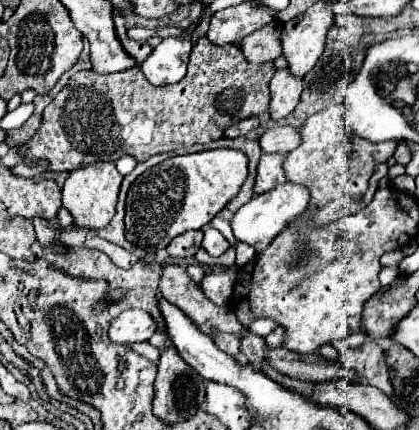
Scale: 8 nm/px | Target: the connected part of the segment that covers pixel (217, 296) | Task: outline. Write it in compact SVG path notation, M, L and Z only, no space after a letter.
M230 269L226 273L210 273L202 279L202 291L204 295L216 303L216 305L228 305L232 297L232 285L234 285L236 271Z

